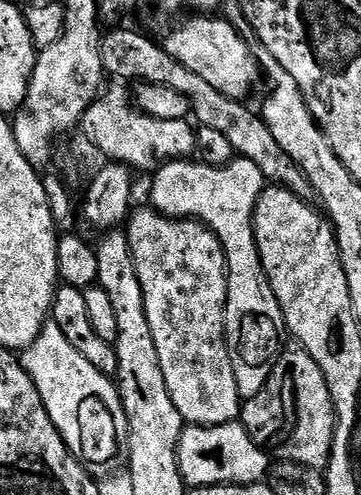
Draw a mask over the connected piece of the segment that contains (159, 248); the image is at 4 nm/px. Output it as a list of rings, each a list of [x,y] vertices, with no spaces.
[[[146,207],[146,209],[134,208],[129,214],[127,222],[127,236],[129,239],[129,246],[133,252],[133,258],[135,259],[135,275],[139,275],[139,283],[143,287],[143,299],[145,300],[145,310],[147,311],[147,323],[151,323],[151,339],[155,339],[155,349],[159,351],[159,367],[163,371],[163,379],[167,379],[167,391],[171,395],[171,399],[175,403],[175,407],[179,411],[179,415],[189,425],[232,425],[241,416],[241,407],[243,399],[239,395],[239,387],[235,383],[235,367],[231,367],[231,355],[229,354],[229,344],[225,338],[225,304],[227,303],[227,291],[229,290],[229,275],[225,267],[225,248],[221,246],[220,239],[213,234],[212,230],[206,225],[202,225],[200,221],[196,219],[178,219],[175,217],[164,217],[162,213],[157,212],[152,207]]]

